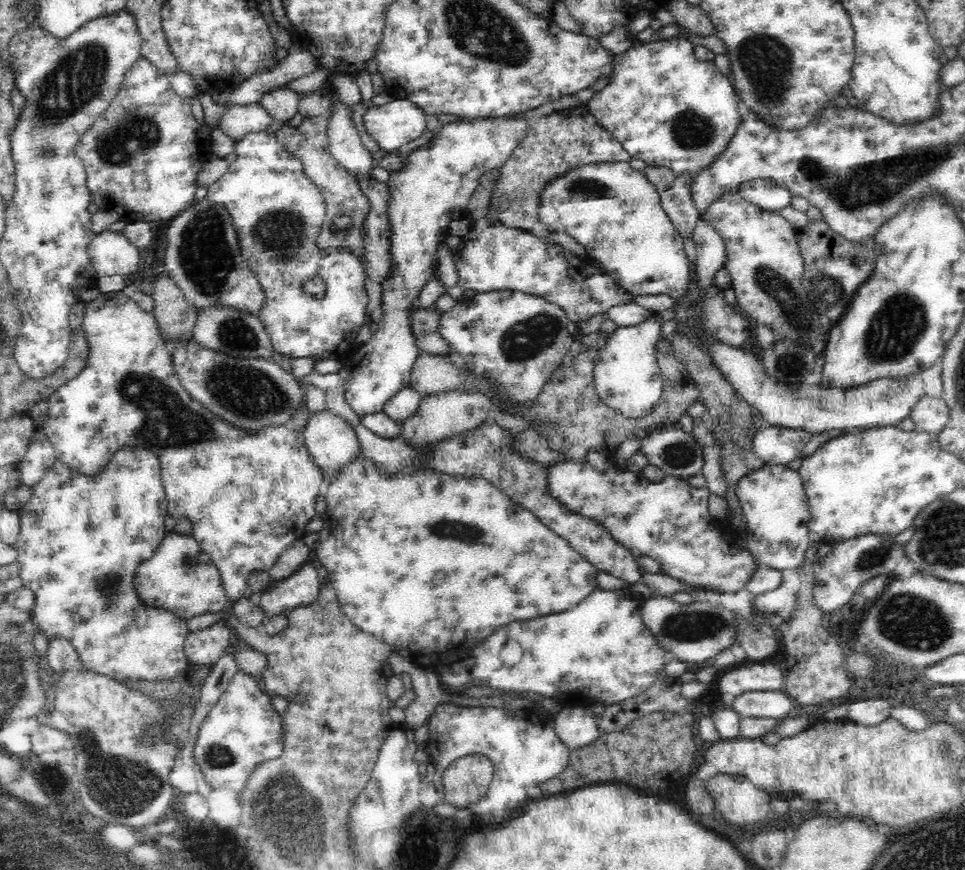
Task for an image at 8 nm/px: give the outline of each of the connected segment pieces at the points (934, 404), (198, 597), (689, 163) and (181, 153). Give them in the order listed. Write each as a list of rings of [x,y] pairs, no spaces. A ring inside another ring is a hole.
[[[926,395],[919,397],[909,417],[915,422],[916,431],[938,435],[947,426],[949,412],[945,400]]]
[[[173,530],[167,532],[150,558],[137,568],[134,585],[146,606],[164,605],[184,621],[207,613],[224,612],[229,601],[214,561],[202,552],[192,535],[180,535]]]
[[[683,36],[672,37],[665,40],[652,42],[635,42],[626,51],[619,53],[614,59],[614,80],[609,80],[609,83],[600,91],[596,91],[585,105],[589,109],[589,113],[594,116],[598,124],[602,125],[608,133],[622,144],[622,148],[632,156],[632,159],[640,159],[644,161],[646,167],[666,167],[672,170],[674,175],[682,173],[693,174],[700,173],[706,169],[708,165],[712,165],[730,143],[731,137],[738,131],[739,122],[742,120],[741,100],[737,95],[731,77],[723,73],[721,69],[716,67],[713,61],[700,61],[694,56],[694,45]]]
[[[139,57],[128,68],[110,104],[75,145],[75,154],[85,169],[86,184],[90,192],[102,197],[107,209],[126,221],[152,222],[172,219],[196,201],[196,174],[214,154],[210,142],[212,130],[200,125],[192,115],[191,104],[192,97],[178,96],[174,92],[169,73],[162,73],[157,65],[145,57]]]

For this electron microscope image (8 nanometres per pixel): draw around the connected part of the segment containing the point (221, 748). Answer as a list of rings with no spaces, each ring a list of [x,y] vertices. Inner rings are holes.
[[[238,669],[198,729],[194,760],[214,790],[228,788],[240,792],[254,768],[284,752],[286,730],[282,718],[270,706],[270,693],[260,692],[258,679]]]

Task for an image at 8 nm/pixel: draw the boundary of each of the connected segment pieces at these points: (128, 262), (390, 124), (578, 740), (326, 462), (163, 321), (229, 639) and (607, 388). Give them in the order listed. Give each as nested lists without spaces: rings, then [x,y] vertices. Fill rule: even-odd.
[[[118,231],[94,235],[88,247],[91,267],[100,276],[133,276],[142,266],[140,250]]]
[[[394,99],[384,105],[373,105],[363,116],[368,135],[380,145],[380,149],[388,152],[396,150],[422,136],[426,129],[426,113],[410,100]]]
[[[575,704],[554,714],[554,730],[570,751],[592,744],[598,734],[597,716],[588,705]]]
[[[320,412],[310,418],[310,422],[304,428],[303,440],[309,455],[312,456],[314,463],[320,465],[321,471],[326,473],[326,478],[334,476],[334,472],[338,472],[344,463],[356,455],[362,455],[360,454],[360,441],[350,423],[340,416],[328,414],[328,412]]]
[[[166,271],[156,274],[153,288],[154,308],[151,312],[158,325],[159,332],[166,341],[176,337],[189,337],[197,319],[194,308],[174,280],[166,277]]]
[[[218,621],[209,628],[189,631],[185,639],[186,658],[191,665],[218,662],[226,647],[234,641],[234,632],[226,622]]]
[[[658,318],[644,319],[639,325],[616,327],[605,337],[595,358],[594,378],[599,397],[620,416],[640,419],[650,415],[664,390],[663,376],[657,363],[656,344],[662,323]]]

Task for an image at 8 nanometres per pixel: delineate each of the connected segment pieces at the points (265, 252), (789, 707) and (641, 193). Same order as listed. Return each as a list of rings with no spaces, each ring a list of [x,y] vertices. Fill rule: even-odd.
[[[265,131],[246,135],[234,144],[233,153],[238,158],[230,164],[224,176],[207,187],[207,198],[226,206],[232,216],[242,256],[246,256],[249,268],[264,292],[258,317],[270,337],[273,352],[316,361],[338,358],[362,324],[369,321],[366,312],[368,293],[363,268],[365,263],[346,247],[318,247],[318,234],[326,215],[321,189],[306,177],[302,162],[286,153],[276,136]],[[314,274],[319,274],[322,281],[326,281],[326,290],[322,296],[310,295],[302,288],[303,280],[312,278]]]
[[[756,690],[736,696],[732,708],[746,718],[784,719],[796,706],[784,690]]]
[[[628,161],[616,162],[595,162],[595,164],[586,164],[581,168],[576,168],[566,175],[552,178],[552,180],[545,186],[541,193],[541,206],[539,208],[539,220],[552,232],[566,232],[568,236],[572,236],[582,248],[587,252],[586,256],[598,260],[605,269],[605,273],[612,274],[612,278],[622,288],[625,288],[631,295],[644,294],[668,294],[672,298],[679,299],[687,295],[693,290],[690,284],[690,272],[692,271],[692,263],[688,261],[688,256],[684,251],[683,238],[677,233],[676,225],[669,219],[669,215],[662,209],[660,193],[650,184],[649,178],[640,170],[634,170],[630,167]]]

